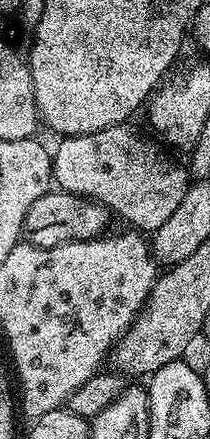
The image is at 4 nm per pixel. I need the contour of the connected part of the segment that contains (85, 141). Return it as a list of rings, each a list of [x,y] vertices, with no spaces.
[[[125,123],[109,126],[91,134],[66,136],[59,142],[61,143],[57,149],[54,148],[52,154],[54,184],[62,191],[103,204],[112,214],[118,214],[129,222],[126,224],[145,233],[156,231],[179,209],[179,204],[191,185],[188,170],[171,160],[161,149],[160,142],[157,144],[141,137]]]

